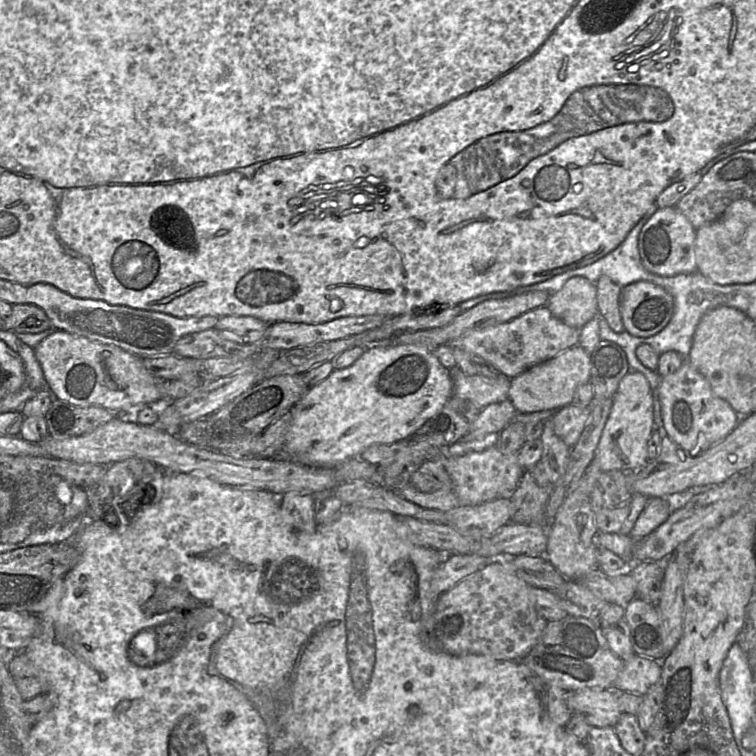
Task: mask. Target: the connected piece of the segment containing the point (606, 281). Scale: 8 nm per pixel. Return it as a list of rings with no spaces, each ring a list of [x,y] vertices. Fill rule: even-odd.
[[[602,275],[596,284],[599,316],[603,316],[613,331],[625,330],[620,312],[622,287],[610,277]]]

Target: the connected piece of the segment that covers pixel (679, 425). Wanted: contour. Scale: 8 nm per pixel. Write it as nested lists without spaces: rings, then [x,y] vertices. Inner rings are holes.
[[[687,358],[677,371],[661,377],[658,392],[667,435],[689,455],[706,451],[724,439],[739,422],[739,415],[731,405],[712,391],[708,380]]]

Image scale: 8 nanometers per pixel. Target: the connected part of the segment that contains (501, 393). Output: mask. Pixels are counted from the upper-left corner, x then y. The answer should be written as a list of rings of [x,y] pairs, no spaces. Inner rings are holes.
[[[457,365],[450,368],[453,395],[471,401],[479,409],[509,399],[511,379],[500,374],[497,379],[467,375]]]

